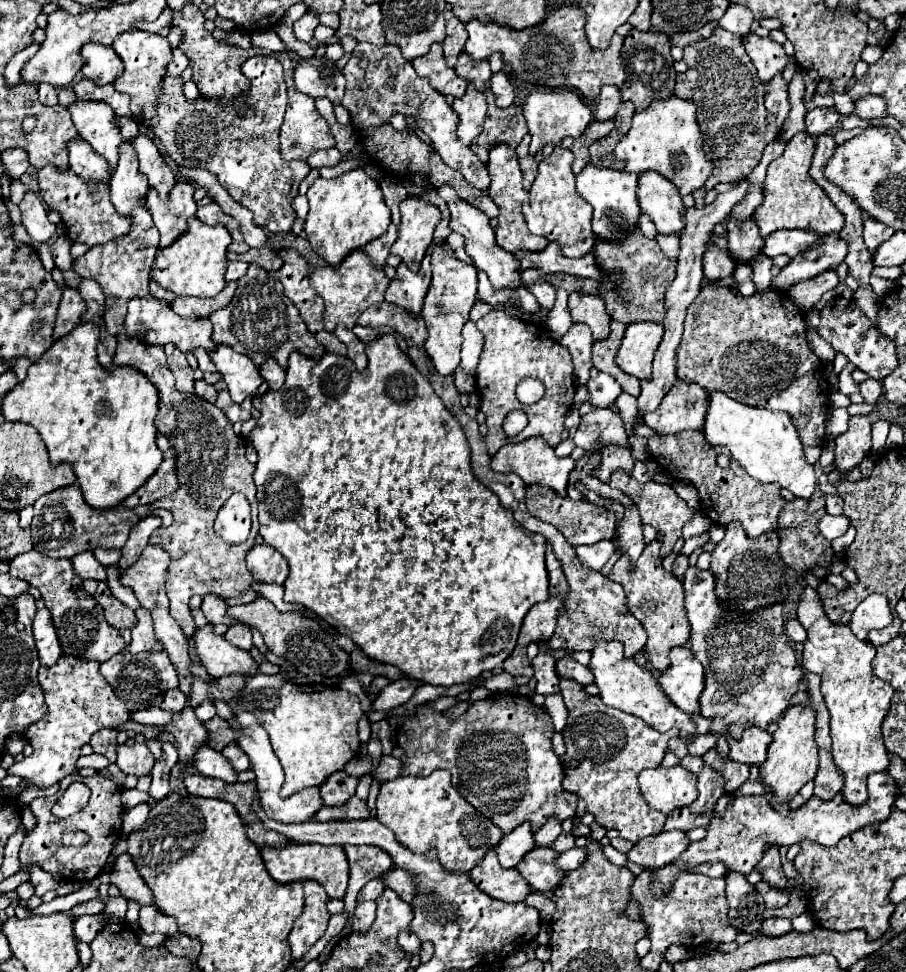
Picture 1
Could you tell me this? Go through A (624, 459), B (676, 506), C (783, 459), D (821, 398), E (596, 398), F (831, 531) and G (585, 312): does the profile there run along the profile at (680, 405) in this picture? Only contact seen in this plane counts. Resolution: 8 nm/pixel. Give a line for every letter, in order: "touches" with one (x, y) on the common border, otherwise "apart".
A: apart
B: apart
C: touches (705, 409)
D: touches (693, 382)
E: apart
F: apart
G: apart

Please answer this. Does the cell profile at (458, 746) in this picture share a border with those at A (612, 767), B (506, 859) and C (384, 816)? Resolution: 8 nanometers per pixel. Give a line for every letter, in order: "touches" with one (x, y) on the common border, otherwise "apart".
A: touches (564, 788)
B: touches (520, 824)
C: touches (459, 794)

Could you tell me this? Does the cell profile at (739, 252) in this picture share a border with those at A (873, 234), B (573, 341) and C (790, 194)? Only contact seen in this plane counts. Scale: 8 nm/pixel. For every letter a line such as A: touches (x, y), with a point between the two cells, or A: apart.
A: apart
B: apart
C: touches (757, 227)

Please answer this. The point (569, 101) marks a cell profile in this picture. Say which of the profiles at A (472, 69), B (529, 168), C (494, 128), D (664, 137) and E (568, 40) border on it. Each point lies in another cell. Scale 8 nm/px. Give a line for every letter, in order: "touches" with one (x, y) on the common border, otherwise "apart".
A: apart
B: touches (529, 145)
C: touches (526, 124)
D: apart
E: touches (559, 88)

